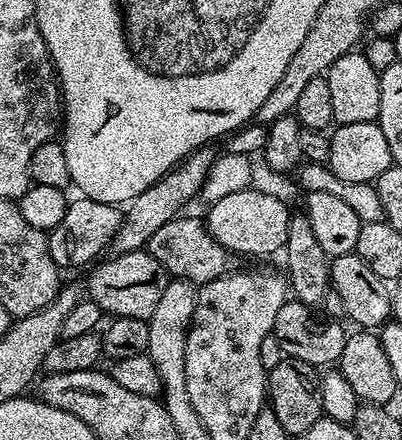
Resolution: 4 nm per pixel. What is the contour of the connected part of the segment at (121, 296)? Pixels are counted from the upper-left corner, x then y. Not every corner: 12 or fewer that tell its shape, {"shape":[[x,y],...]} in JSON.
{"shape":[[148,249],[90,272],[88,297],[113,318],[153,315],[166,270]]}

